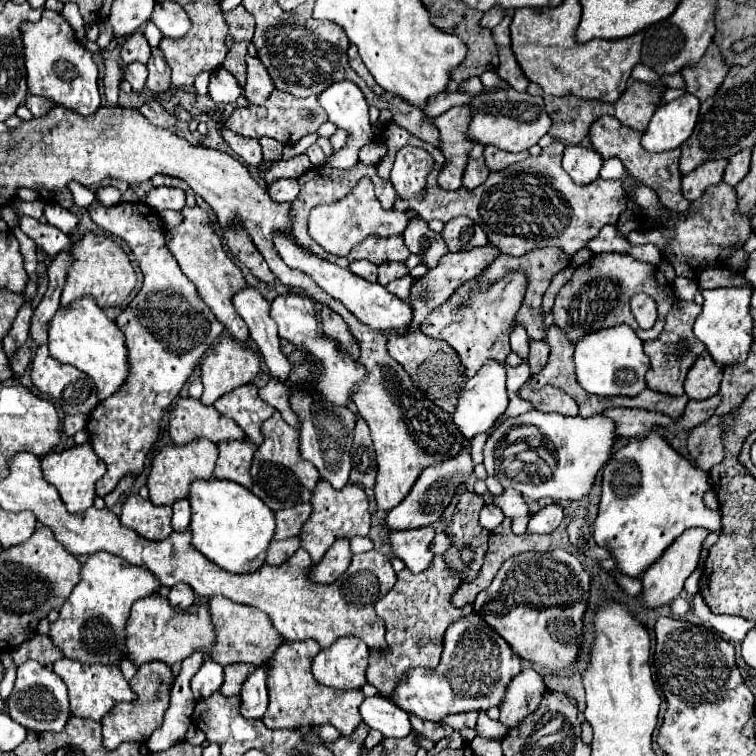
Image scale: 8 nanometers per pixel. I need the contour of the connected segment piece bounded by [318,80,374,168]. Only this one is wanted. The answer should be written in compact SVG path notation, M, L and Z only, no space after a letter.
M348 80L330 84L330 88L326 88L322 94L318 94L318 104L322 106L322 110L328 116L328 122L336 124L336 128L342 128L348 132L348 142L346 148L342 148L338 154L326 158L326 164L334 166L334 168L352 168L358 162L358 152L362 146L366 146L368 142L372 142L374 132L370 128L370 120L368 120L368 102L362 94L362 90Z

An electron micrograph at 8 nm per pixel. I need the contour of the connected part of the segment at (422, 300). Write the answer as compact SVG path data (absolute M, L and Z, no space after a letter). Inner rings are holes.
M486 244L486 246L478 246L478 248L472 248L472 250L466 250L466 252L448 252L446 256L442 256L442 260L438 262L436 268L432 268L426 276L422 276L418 280L418 284L412 288L412 294L410 294L410 304L414 308L414 324L412 328L418 328L422 324L422 320L438 306L442 306L444 302L450 300L450 296L466 282L474 280L474 276L480 276L484 272L486 266L490 266L502 252L494 246L494 244Z

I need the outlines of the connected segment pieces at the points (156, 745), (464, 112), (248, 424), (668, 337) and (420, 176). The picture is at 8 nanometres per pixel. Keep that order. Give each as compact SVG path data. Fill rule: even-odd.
M196 650L194 654L190 654L190 658L186 658L182 662L180 674L176 676L174 686L170 690L170 706L166 710L164 724L146 742L152 752L166 750L168 746L178 744L178 742L184 740L184 734L190 726L190 716L192 716L192 710L194 710L194 704L196 704L196 700L192 696L192 690L190 690L190 678L194 676L196 668L202 662L204 662L204 656L202 656L200 650Z
M456 106L432 120L440 132L440 150L444 154L444 166L438 174L438 186L444 190L456 190L462 184L462 172L466 168L468 150L474 146L466 140L466 128L470 124L470 108Z
M246 384L242 388L234 388L226 396L218 398L214 402L218 412L232 418L246 434L246 438L254 444L262 444L262 432L260 426L264 420L268 420L276 410L258 398L258 388L254 384Z
M676 300L666 316L666 326L660 332L660 336L656 340L644 342L644 352L650 358L650 368L646 372L646 386L654 392L662 392L662 394L670 394L670 396L682 396L684 394L684 378L688 374L688 370L692 368L692 364L696 362L696 358L704 352L704 344L698 340L692 332L694 320L696 316L702 312L702 306L698 306L696 302L688 302L688 300Z
M404 146L400 150L400 158L392 168L392 186L396 188L398 196L402 198L420 196L432 166L434 166L434 160L426 150Z

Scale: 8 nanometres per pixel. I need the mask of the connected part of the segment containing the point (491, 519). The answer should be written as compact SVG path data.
M486 504L486 506L482 508L482 512L480 512L480 524L482 524L482 528L486 528L486 530L494 530L502 520L504 520L502 510L496 508L496 506L492 506L492 504Z

